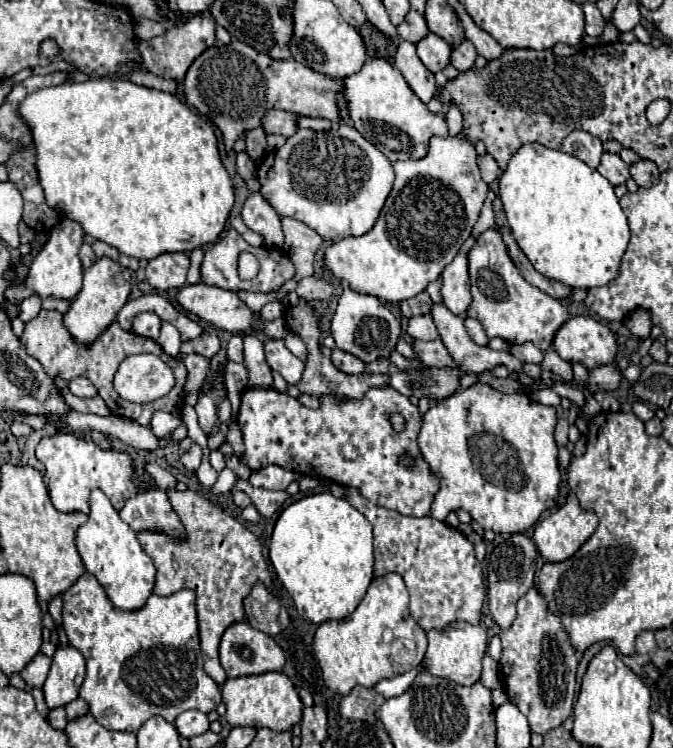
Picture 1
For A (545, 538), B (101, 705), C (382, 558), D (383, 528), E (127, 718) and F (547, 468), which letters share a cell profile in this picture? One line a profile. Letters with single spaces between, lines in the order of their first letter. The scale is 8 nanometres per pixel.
A
B E
C D
F

